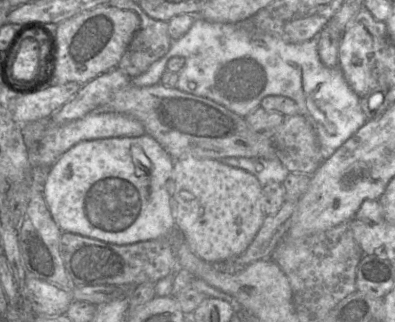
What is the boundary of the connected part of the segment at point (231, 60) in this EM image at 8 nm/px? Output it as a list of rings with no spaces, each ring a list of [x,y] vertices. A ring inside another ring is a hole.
[[[197,16],[188,32],[172,41],[169,51],[154,62],[145,73],[132,78],[131,83],[137,87],[161,83],[161,77],[167,71],[167,62],[173,57],[185,59],[185,65],[178,72],[177,89],[211,99],[241,117],[247,116],[260,106],[261,100],[269,95],[285,96],[294,100],[298,106],[298,114],[307,119],[316,133],[323,160],[331,157],[367,122],[360,106],[360,97],[351,89],[342,70],[338,66],[326,67],[321,62],[318,54],[318,36],[301,43],[289,43],[276,36],[252,29],[249,25],[211,22]]]

